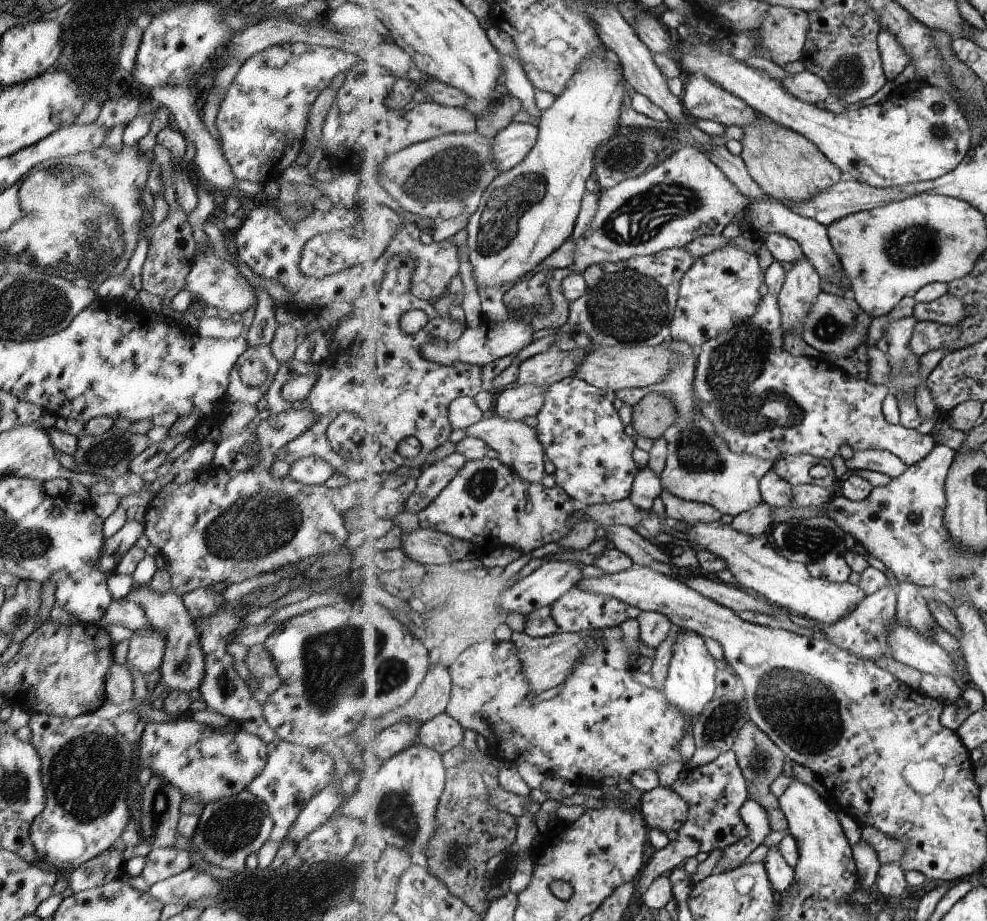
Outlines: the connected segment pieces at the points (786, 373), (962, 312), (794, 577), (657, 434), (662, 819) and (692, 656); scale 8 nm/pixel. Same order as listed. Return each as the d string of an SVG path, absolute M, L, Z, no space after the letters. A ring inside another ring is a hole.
M774 259L766 269L764 277L768 292L763 296L760 309L753 320L702 344L696 364L695 394L703 416L717 427L739 427L753 434L783 434L783 440L787 440L787 444L793 444L795 448L781 448L781 454L813 455L831 460L839 454L843 444L848 444L854 451L891 451L909 467L927 458L937 445L934 435L921 434L919 430L901 424L893 425L887 420L884 400L890 395L891 386L871 384L868 379L850 375L830 360L817 357L798 358L783 350L785 333L778 296L785 284L786 274L781 261Z
M947 293L933 302L916 303L915 318L918 321L959 325L966 318L966 306L958 296Z
M721 521L688 526L685 534L685 539L693 540L697 549L704 546L726 560L728 570L733 574L738 586L754 594L763 595L771 604L778 605L791 614L802 615L819 625L830 625L841 620L842 616L848 617L853 612L851 608L859 606L857 602L867 597L859 585L849 581L834 583L825 577L814 577L806 564L787 560L770 535L750 535L731 528L728 524L722 524Z
M647 391L647 395L633 407L631 426L637 435L657 440L665 437L679 419L673 400L659 391Z
M659 786L654 791L644 793L641 804L651 828L677 832L688 820L688 802L673 788Z
M680 629L677 636L668 677L661 692L668 698L669 705L672 708L679 707L684 712L690 712L689 714L699 714L708 706L708 702L716 697L718 669L715 666L715 658L707 650L703 635L695 631Z

